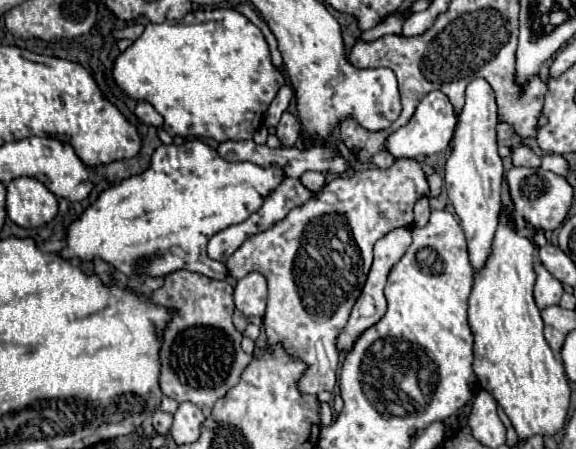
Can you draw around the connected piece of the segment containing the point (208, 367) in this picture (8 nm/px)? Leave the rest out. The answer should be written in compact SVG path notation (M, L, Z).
M175 271L165 277L165 285L151 295L151 301L177 311L177 315L173 317L173 321L169 323L169 327L165 331L165 339L163 339L163 347L161 347L163 395L175 399L177 403L189 401L197 407L213 407L217 399L225 397L225 393L233 385L237 385L241 373L245 371L245 367L251 361L251 355L247 355L241 349L243 335L233 327L233 321L231 321L231 315L235 311L233 285L227 281L209 279L209 277L205 277L201 273L193 273L193 271Z

